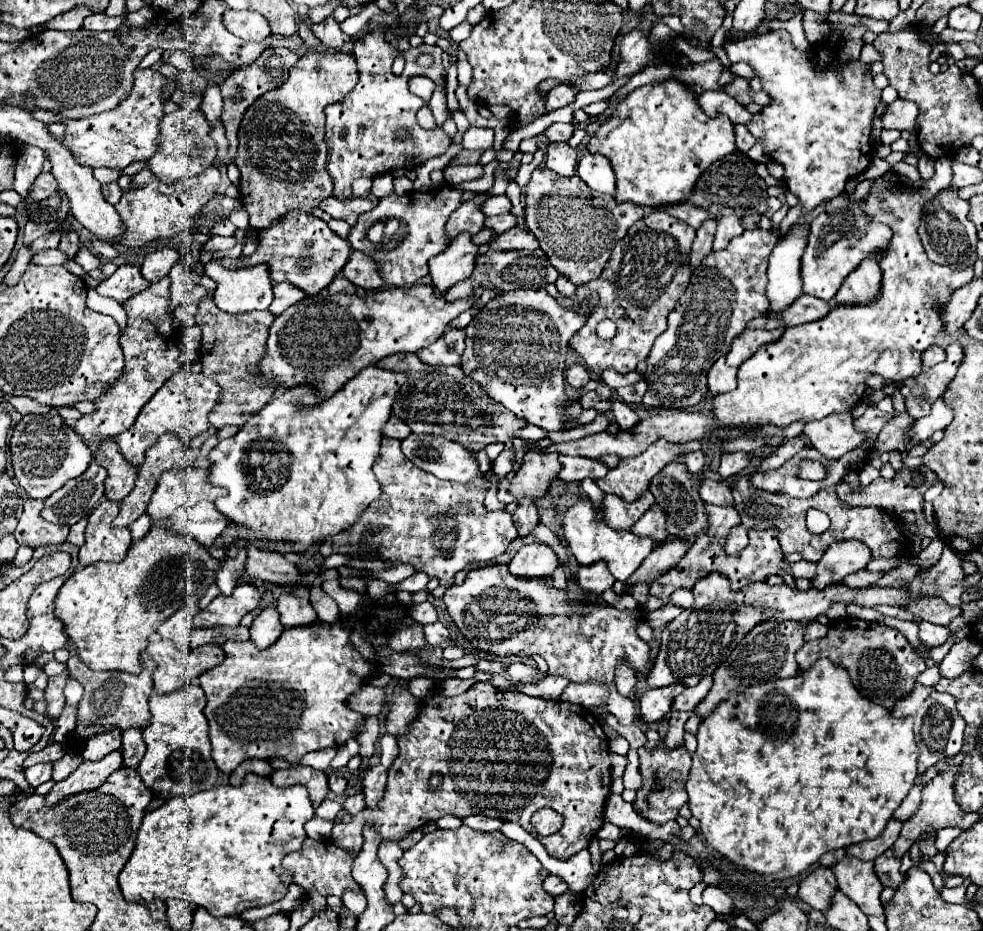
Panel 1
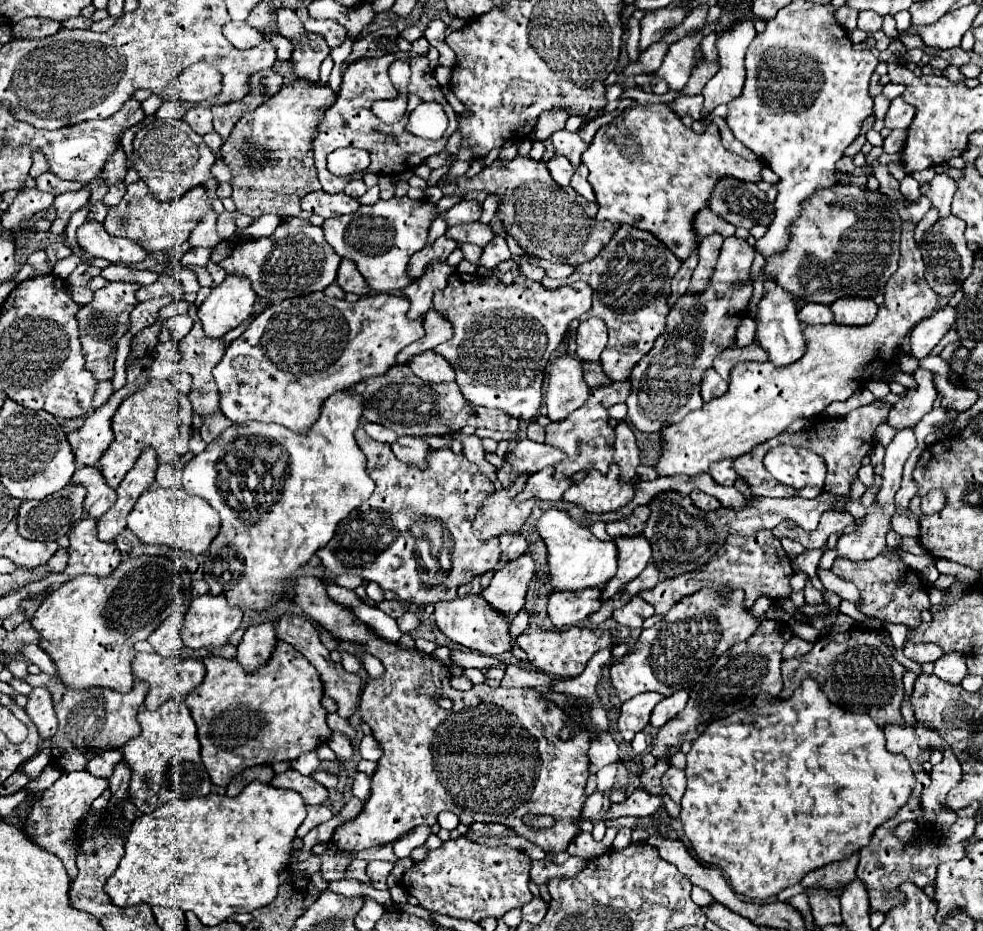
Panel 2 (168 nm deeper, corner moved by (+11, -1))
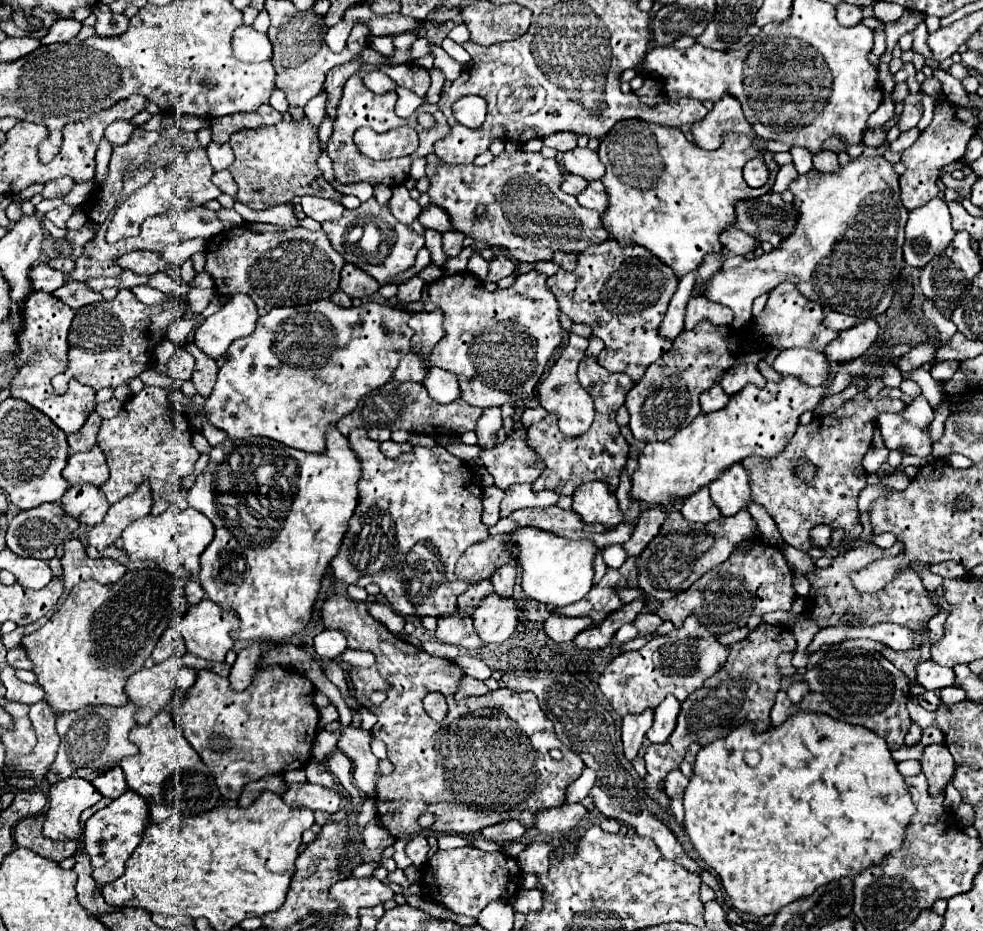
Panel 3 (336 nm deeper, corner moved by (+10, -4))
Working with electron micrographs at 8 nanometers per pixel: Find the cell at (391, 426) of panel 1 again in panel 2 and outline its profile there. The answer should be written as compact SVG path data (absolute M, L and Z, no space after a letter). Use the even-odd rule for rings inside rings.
M365 423L363 425L365 427L365 431L373 437L373 439L377 439L377 441L385 441L385 443L393 443L395 439L397 439L397 435L391 431L391 429L387 429L387 427L383 427L383 425L375 425L375 423Z

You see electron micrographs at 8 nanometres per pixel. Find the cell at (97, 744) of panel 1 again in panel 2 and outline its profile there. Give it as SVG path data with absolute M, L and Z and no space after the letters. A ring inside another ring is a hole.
M117 749L103 751L103 753L99 753L97 757L89 759L87 771L89 771L91 775L95 775L95 777L105 777L105 779L109 779L111 773L113 773L113 769L115 769L115 765L117 765L121 759L123 759L123 755L121 755L121 751L117 751Z

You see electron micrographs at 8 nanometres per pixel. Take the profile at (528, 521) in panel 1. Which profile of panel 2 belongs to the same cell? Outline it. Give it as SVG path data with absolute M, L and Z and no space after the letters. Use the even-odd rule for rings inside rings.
M517 533L517 537L509 537L509 535L499 537L499 543L501 543L499 545L501 547L501 557L505 561L515 561L527 549L527 541L525 541L525 537L521 533Z

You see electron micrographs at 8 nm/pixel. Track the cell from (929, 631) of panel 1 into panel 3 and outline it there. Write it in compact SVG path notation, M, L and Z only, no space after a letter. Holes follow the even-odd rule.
M922 660L916 666L916 682L924 686L926 690L934 688L946 688L954 684L954 672L952 668L940 666L934 660Z

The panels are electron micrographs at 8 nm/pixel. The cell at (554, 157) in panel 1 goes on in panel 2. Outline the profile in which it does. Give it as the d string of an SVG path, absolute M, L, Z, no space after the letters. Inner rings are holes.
M553 157L549 163L547 163L549 171L551 171L551 177L561 185L561 187L567 187L569 181L571 181L571 175L573 175L573 165L569 165L569 161L565 161L565 157Z

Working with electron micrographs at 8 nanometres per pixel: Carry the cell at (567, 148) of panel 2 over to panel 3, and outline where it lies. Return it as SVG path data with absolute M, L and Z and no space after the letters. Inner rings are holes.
M574 148L570 152L564 152L562 166L572 174L582 176L584 180L600 180L604 174L604 166L598 154L590 148Z

